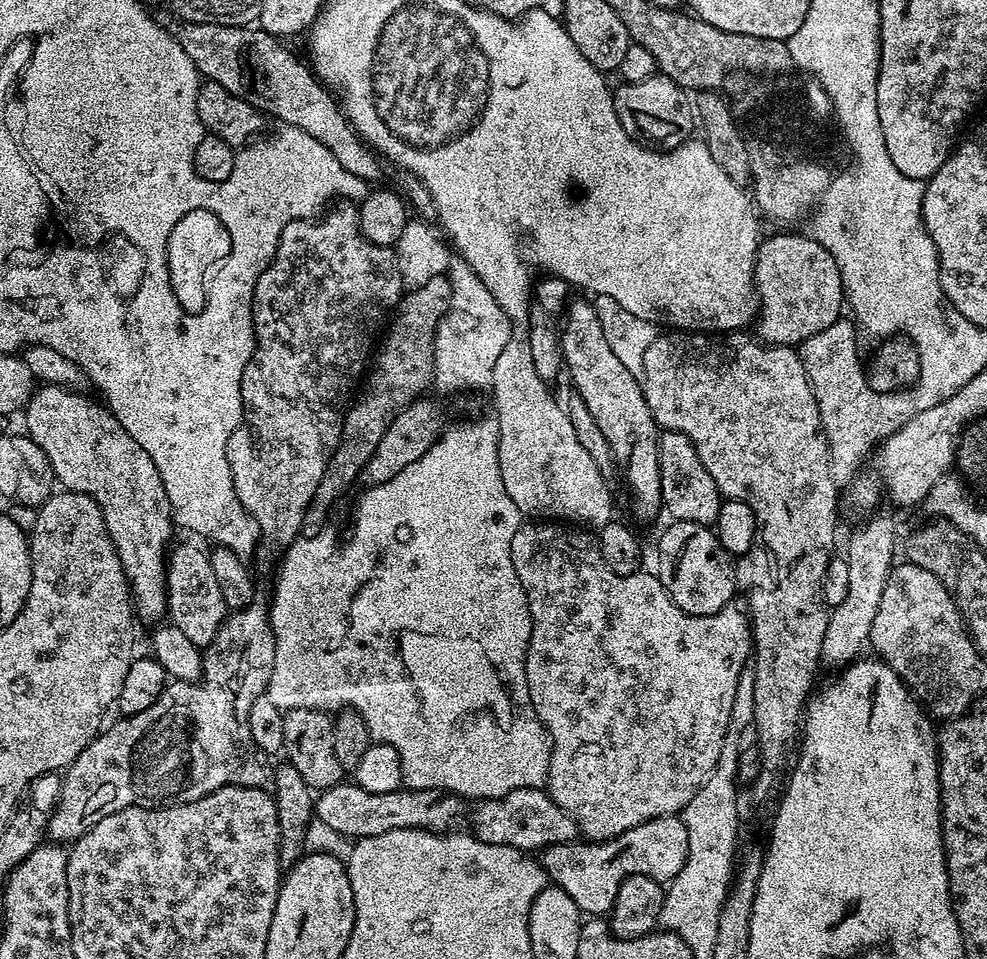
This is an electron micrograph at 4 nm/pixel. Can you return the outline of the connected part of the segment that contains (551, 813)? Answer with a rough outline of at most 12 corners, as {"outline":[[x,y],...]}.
{"outline":[[544,788],[471,807],[483,844],[532,854],[578,836]]}

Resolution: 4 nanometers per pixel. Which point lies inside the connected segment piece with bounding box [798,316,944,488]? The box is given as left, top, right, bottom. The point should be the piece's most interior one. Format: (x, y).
(854, 418)

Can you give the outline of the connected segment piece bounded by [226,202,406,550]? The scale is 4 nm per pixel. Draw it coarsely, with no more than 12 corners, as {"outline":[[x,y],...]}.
{"outline":[[352,202],[252,298],[234,490],[277,550],[406,285]]}

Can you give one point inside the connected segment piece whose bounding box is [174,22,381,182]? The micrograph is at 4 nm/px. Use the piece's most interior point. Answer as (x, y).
(251, 63)

